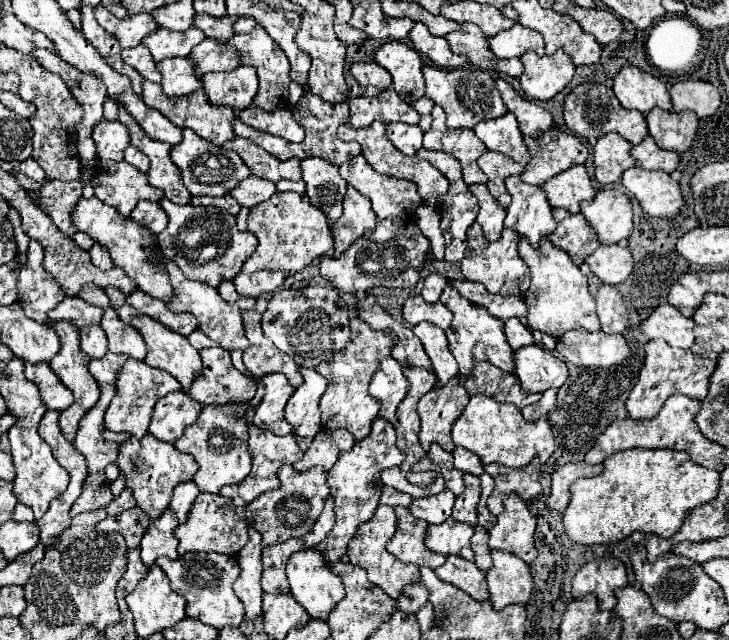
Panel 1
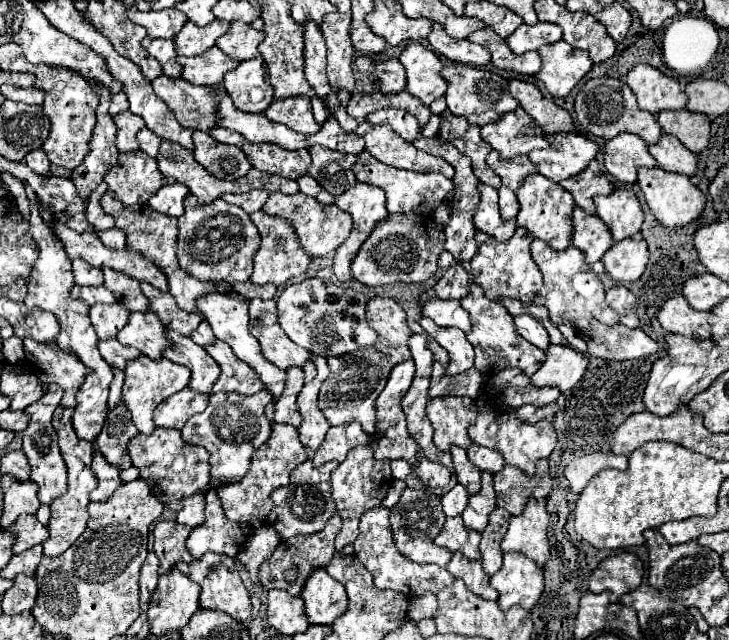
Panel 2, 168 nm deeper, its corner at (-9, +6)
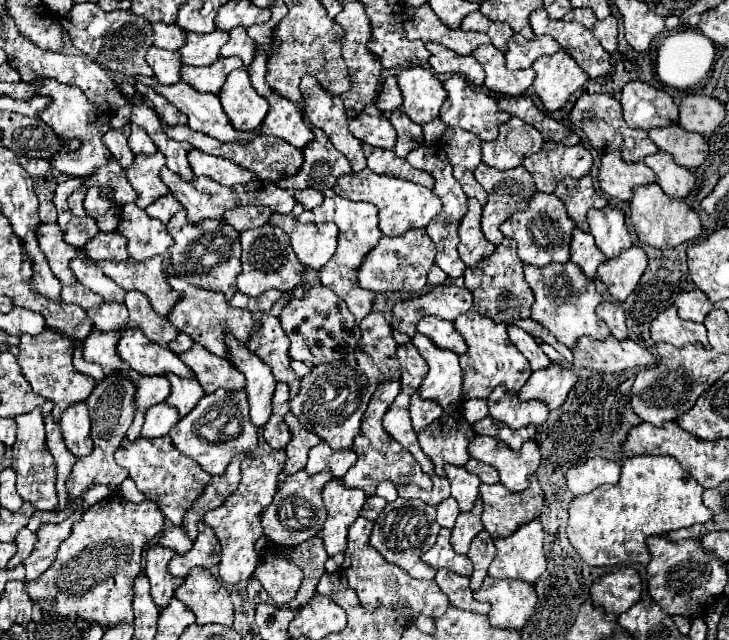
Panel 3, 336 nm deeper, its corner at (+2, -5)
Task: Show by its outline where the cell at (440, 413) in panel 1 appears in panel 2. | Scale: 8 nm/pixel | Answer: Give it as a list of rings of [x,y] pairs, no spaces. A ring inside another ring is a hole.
[[[435,397],[427,403],[427,413],[433,425],[433,441],[439,451],[449,451],[451,445],[469,449],[473,441],[467,437],[467,427],[475,423],[475,399],[471,397]]]

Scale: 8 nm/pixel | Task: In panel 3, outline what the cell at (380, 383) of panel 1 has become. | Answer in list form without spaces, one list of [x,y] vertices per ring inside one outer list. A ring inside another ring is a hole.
[[[396,380],[382,382],[376,388],[376,392],[374,392],[374,396],[372,396],[372,400],[368,404],[368,410],[366,410],[366,414],[362,418],[360,434],[354,438],[352,450],[358,454],[358,460],[352,466],[352,470],[342,478],[342,484],[346,488],[360,488],[360,490],[366,492],[366,496],[374,496],[376,494],[376,486],[380,482],[384,482],[384,480],[390,480],[396,486],[416,484],[420,488],[432,488],[430,476],[424,474],[420,470],[420,464],[396,440],[392,440],[392,436],[388,436],[388,432],[382,428],[382,416],[386,414],[388,406],[394,402],[398,392],[400,392],[400,382],[396,382]]]

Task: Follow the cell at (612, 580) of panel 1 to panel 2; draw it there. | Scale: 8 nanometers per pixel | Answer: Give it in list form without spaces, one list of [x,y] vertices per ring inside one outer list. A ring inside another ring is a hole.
[[[617,553],[603,559],[589,575],[589,591],[611,591],[611,601],[631,589],[637,589],[643,579],[643,563],[633,553]]]

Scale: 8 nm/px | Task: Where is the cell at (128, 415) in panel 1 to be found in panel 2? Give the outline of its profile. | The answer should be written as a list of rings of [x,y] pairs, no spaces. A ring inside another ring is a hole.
[[[141,355],[139,359],[131,361],[131,365],[127,365],[125,369],[125,385],[123,385],[123,403],[127,407],[127,411],[131,413],[131,421],[133,425],[139,429],[139,433],[143,435],[149,435],[153,429],[155,429],[155,423],[153,423],[153,411],[155,407],[167,399],[169,395],[185,389],[189,385],[189,369],[179,365],[179,363],[173,363],[169,359],[149,359],[145,355]]]

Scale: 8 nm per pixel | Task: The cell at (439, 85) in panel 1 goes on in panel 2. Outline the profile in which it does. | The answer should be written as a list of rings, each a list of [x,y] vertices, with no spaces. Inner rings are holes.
[[[453,63],[453,65],[447,65],[441,69],[441,77],[447,81],[447,93],[445,93],[447,107],[451,109],[453,115],[463,117],[473,125],[487,125],[491,121],[495,121],[495,117],[499,117],[499,113],[509,113],[519,105],[517,99],[509,93],[507,81],[489,69]]]

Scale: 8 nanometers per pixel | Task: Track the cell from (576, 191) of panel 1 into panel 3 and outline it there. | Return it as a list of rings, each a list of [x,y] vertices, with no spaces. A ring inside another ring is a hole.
[[[566,176],[554,190],[554,194],[564,202],[568,216],[576,222],[576,226],[584,232],[588,232],[588,222],[586,222],[586,212],[590,208],[604,208],[608,202],[604,196],[600,196],[594,186],[592,178],[570,178]]]

